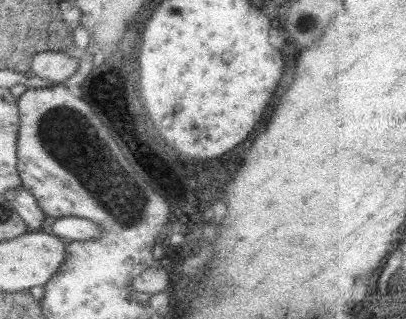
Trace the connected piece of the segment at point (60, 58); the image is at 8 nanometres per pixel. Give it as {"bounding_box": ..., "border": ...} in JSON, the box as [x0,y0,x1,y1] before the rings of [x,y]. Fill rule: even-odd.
{"bounding_box":[30,50,78,84],"border":[[[39,50],[33,55],[30,66],[36,76],[51,80],[53,84],[63,84],[77,71],[78,55],[71,58],[61,50]]]}

